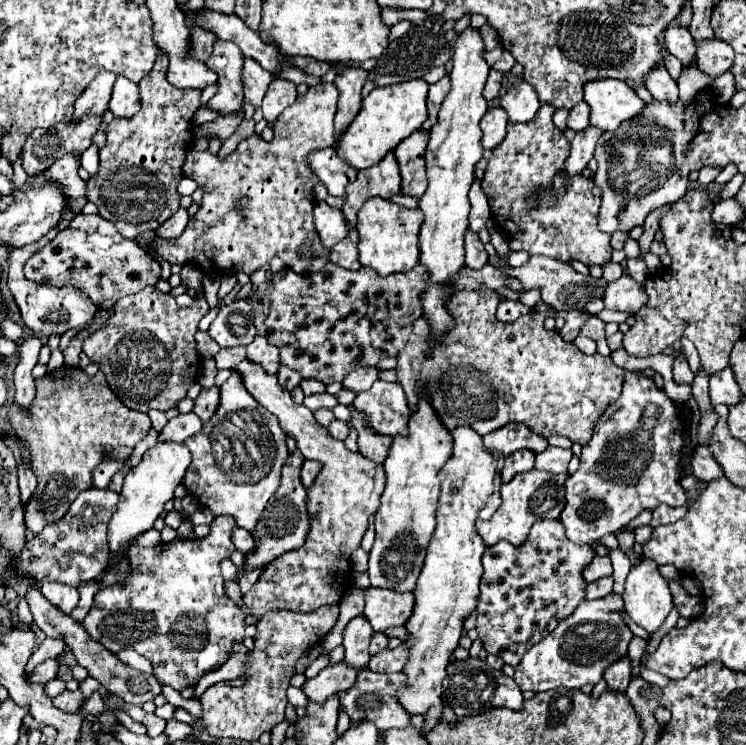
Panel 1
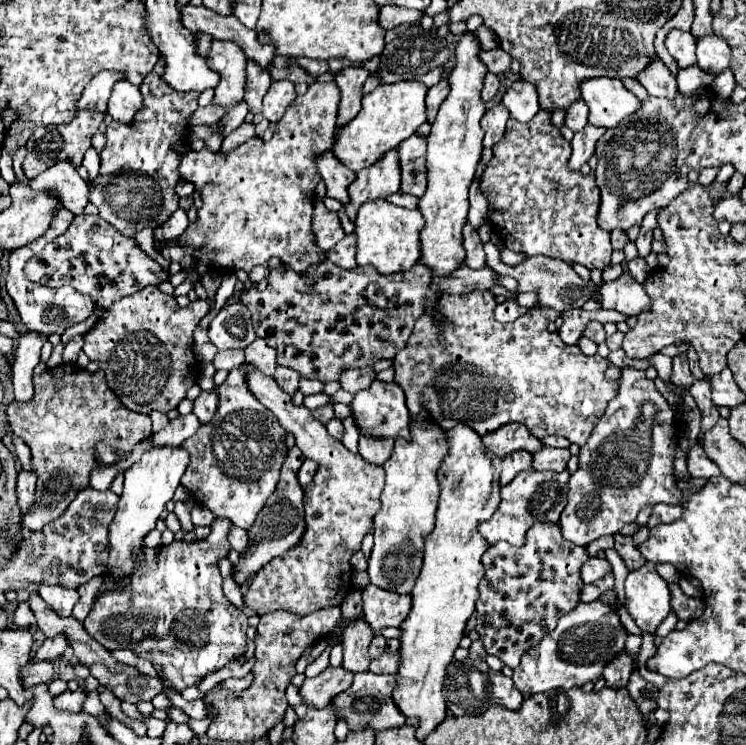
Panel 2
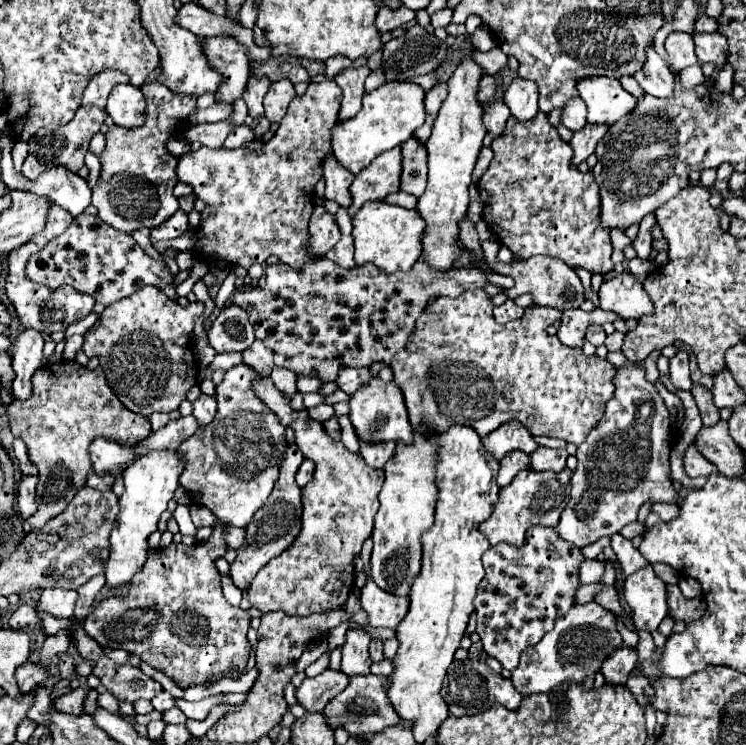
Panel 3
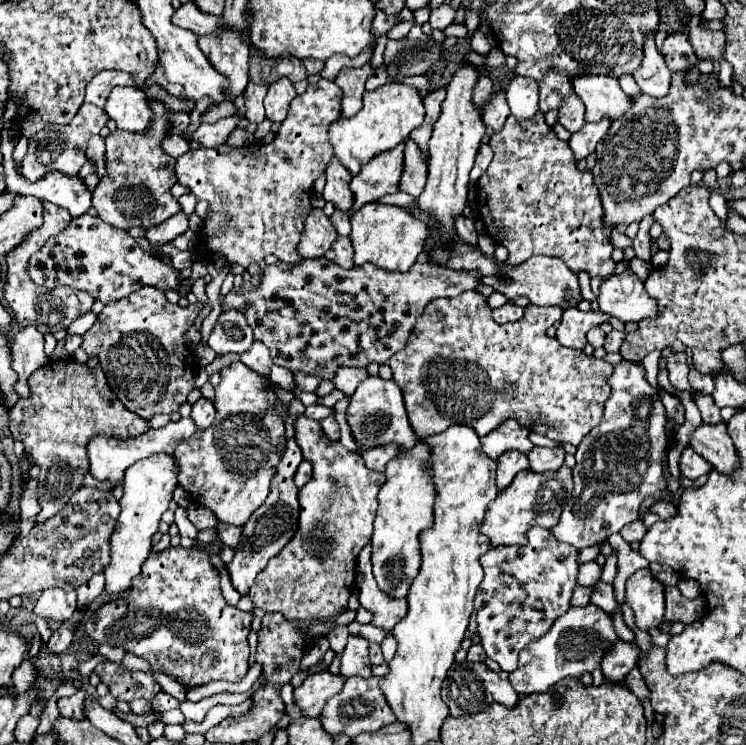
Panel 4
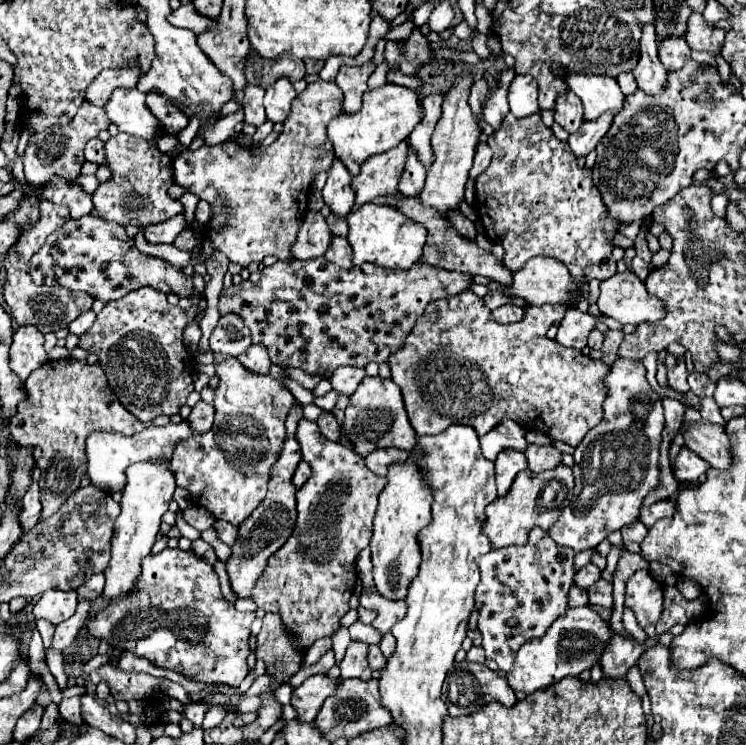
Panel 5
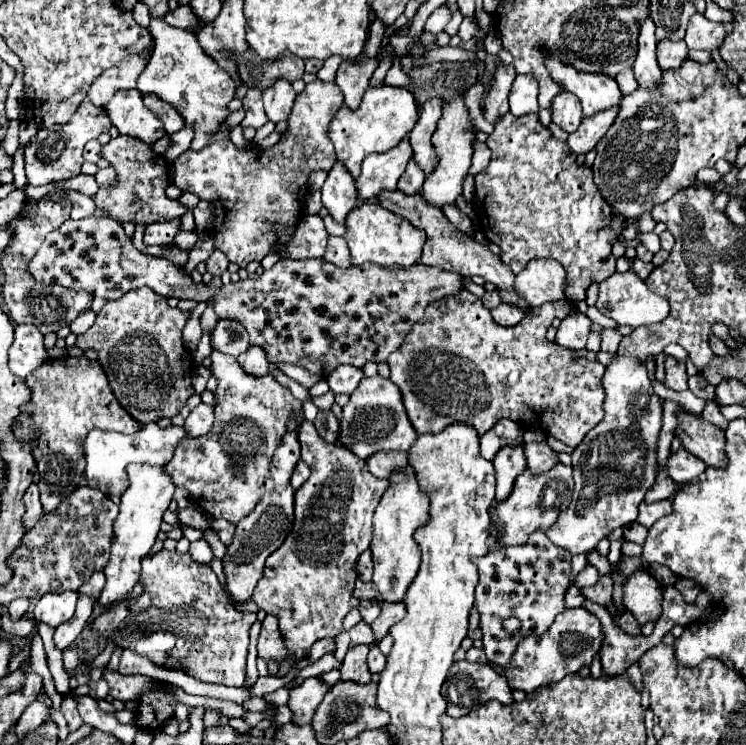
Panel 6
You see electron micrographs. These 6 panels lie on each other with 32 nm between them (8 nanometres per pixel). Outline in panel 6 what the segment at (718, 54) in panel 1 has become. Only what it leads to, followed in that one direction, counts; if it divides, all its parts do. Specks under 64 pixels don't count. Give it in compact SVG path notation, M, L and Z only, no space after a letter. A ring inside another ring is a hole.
M694 14L688 22L688 30L686 30L686 44L690 48L696 48L696 50L718 50L724 42L724 28L722 24L716 24L716 22L710 22L706 20L702 14Z

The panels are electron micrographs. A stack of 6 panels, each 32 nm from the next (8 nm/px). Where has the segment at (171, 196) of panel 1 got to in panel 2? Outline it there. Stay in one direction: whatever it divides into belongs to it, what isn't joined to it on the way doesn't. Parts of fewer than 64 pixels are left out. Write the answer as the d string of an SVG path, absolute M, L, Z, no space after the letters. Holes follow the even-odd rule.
M160 58L140 84L144 106L134 122L108 124L108 142L100 152L100 174L88 184L90 202L100 210L100 216L128 238L134 238L136 232L144 228L158 228L180 208L176 184L180 182L178 166L182 162L182 152L178 152L174 144L188 144L188 120L198 108L200 94L170 90L170 86L162 82L162 70L164 62Z

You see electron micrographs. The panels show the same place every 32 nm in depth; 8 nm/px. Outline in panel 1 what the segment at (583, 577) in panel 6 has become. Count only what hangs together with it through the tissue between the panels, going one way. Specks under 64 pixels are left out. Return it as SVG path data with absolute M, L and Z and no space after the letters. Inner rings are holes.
M606 554L606 556L596 556L594 562L592 562L592 566L588 566L588 568L584 570L584 578L586 578L588 582L598 580L598 578L602 578L602 576L612 576L612 560L610 560L608 554Z

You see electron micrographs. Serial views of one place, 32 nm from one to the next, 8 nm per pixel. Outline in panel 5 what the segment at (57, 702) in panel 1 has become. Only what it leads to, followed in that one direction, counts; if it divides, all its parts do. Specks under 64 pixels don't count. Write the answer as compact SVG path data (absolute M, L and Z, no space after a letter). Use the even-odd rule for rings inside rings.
M82 694L72 696L72 698L62 698L62 702L58 704L60 716L66 718L68 722L72 720L72 724L80 724L80 720L82 720L82 714L80 714L80 700L82 700Z

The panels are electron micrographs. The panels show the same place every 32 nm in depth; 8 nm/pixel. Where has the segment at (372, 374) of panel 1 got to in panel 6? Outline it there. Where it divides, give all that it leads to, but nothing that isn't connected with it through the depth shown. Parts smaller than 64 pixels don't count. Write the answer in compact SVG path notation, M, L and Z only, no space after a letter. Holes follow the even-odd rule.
M338 366L326 380L330 384L330 390L334 394L352 394L358 386L358 382L364 378L362 368L356 366Z

